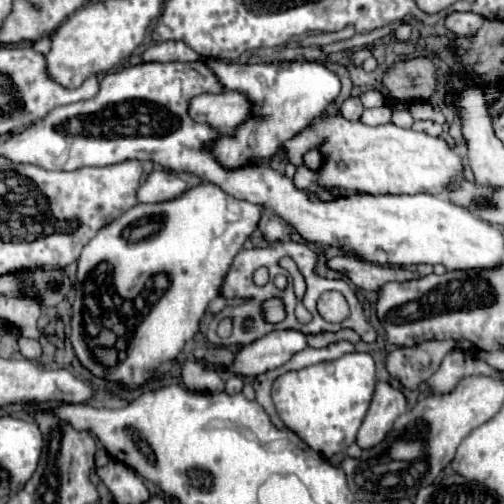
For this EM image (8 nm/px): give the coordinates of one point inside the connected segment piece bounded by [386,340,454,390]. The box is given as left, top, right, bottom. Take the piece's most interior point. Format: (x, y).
(411, 366)

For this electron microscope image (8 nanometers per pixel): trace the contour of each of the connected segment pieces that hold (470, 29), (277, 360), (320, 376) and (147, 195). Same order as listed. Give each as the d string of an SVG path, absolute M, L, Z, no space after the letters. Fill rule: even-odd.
M452 12L446 18L446 28L452 30L456 36L470 36L482 26L484 18L474 12Z
M272 330L252 344L240 348L226 372L240 376L258 376L272 368L280 368L302 348L306 348L306 336L302 332Z
M350 352L332 362L292 370L274 380L272 400L282 422L324 458L346 452L356 440L358 428L374 394L374 360L368 352Z
M154 170L146 184L140 186L138 190L138 200L146 202L146 204L154 204L154 202L166 202L166 200L174 200L178 196L182 196L190 186L180 180L176 174L166 172L166 170Z

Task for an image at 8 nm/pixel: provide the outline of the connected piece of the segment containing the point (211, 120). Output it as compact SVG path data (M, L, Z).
M242 92L202 94L190 100L190 116L214 128L236 130L254 114L254 104Z

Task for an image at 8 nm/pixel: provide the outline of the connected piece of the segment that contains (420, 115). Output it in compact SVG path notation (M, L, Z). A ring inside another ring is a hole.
M418 100L410 106L410 114L414 120L432 120L432 110L434 106L428 102L428 100Z

